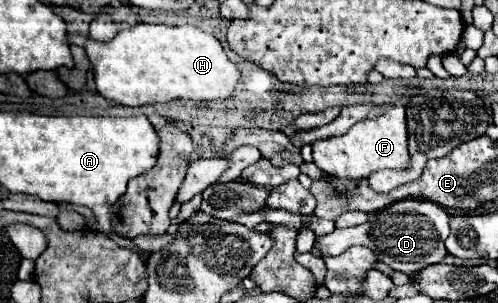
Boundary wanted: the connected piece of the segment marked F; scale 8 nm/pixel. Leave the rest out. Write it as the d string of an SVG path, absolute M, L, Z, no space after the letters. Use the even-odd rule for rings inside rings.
M391 105L387 113L375 119L363 119L355 123L345 135L321 139L311 147L313 147L313 161L321 171L345 179L369 177L371 173L381 169L403 169L409 163L405 109L403 105Z

